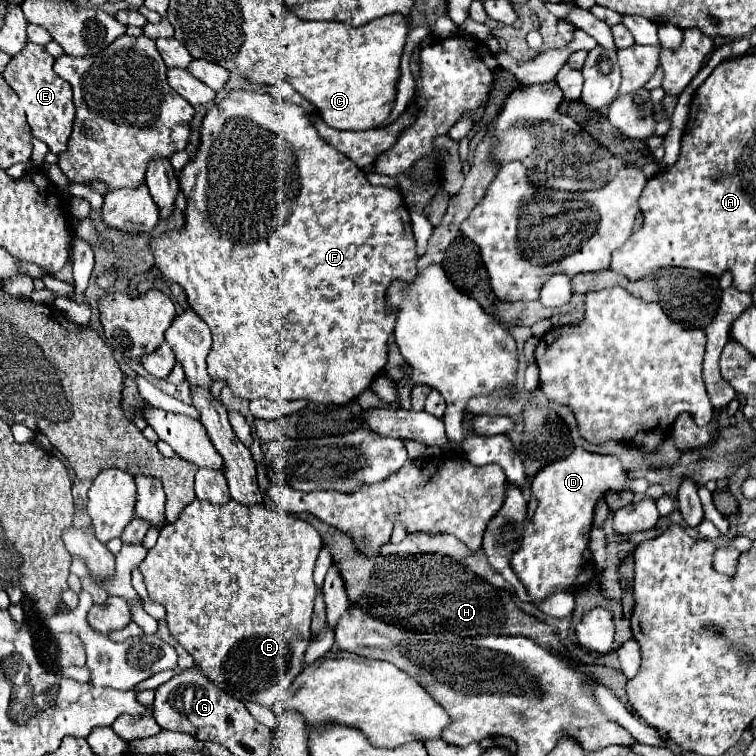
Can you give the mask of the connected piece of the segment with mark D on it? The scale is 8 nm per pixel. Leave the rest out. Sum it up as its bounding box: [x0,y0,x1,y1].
[496,448,648,602]

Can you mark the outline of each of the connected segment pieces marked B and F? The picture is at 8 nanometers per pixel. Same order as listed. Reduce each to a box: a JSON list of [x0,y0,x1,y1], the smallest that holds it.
[[140,500,322,706],[150,90,416,404]]

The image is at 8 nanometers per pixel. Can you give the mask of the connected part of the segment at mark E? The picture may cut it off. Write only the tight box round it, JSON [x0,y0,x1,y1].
[4,42,74,154]

